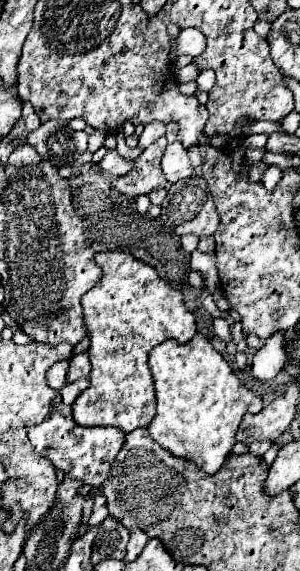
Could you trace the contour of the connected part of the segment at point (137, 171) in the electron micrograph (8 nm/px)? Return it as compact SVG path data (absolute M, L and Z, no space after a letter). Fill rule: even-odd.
M158 138L152 146L148 146L144 154L134 160L134 170L118 178L120 186L114 184L114 188L118 188L128 198L136 198L138 194L150 194L152 190L162 188L166 184L166 178L162 176L160 160L166 150L166 144L166 138Z

